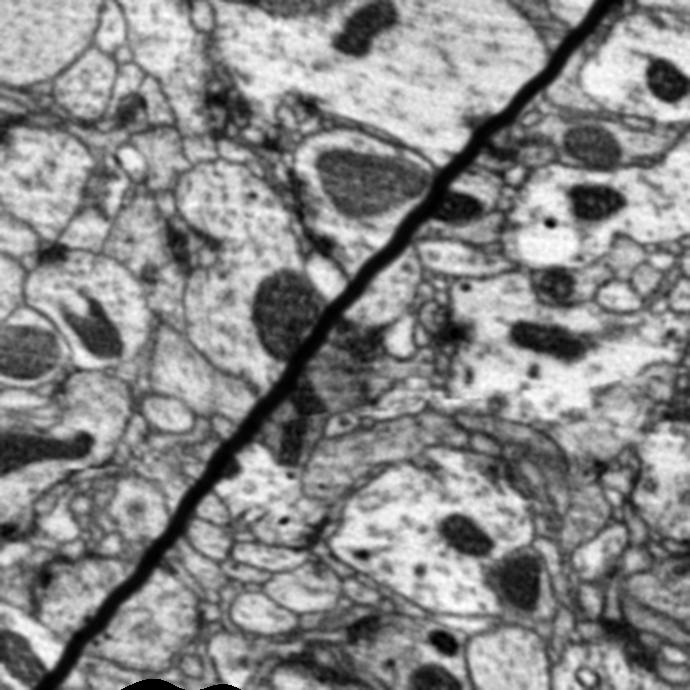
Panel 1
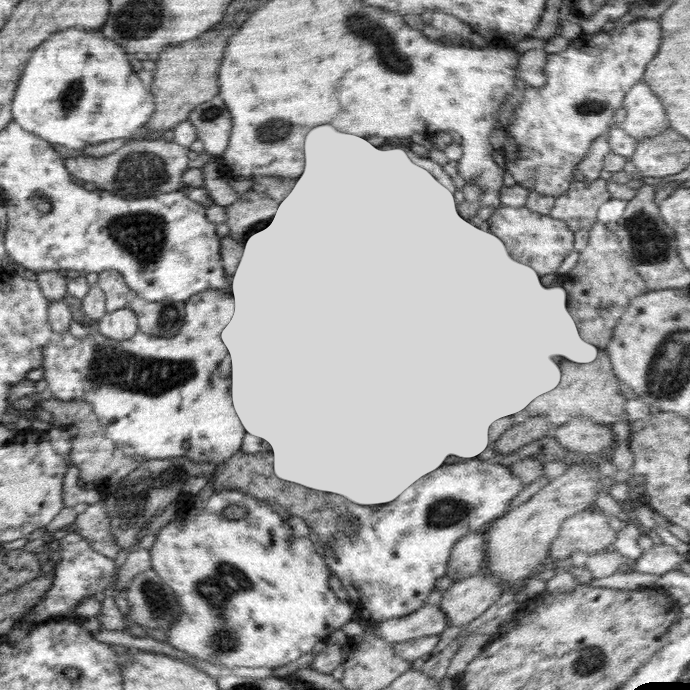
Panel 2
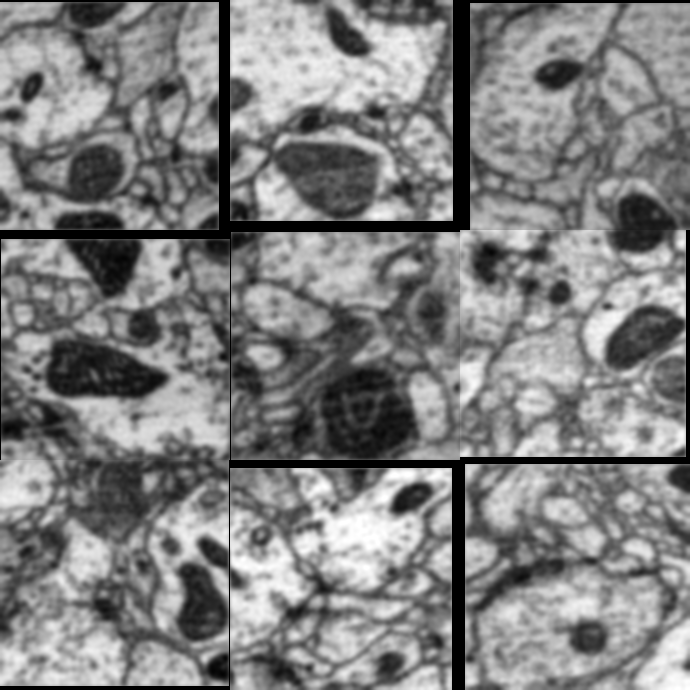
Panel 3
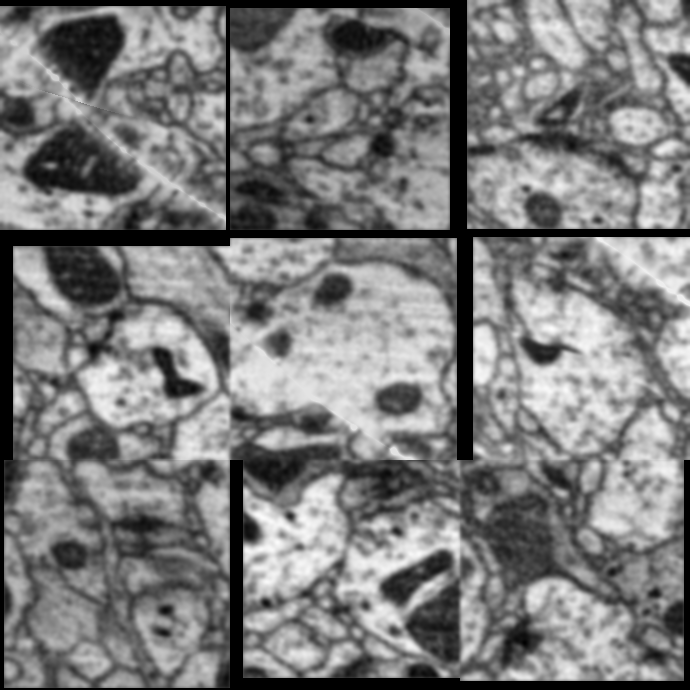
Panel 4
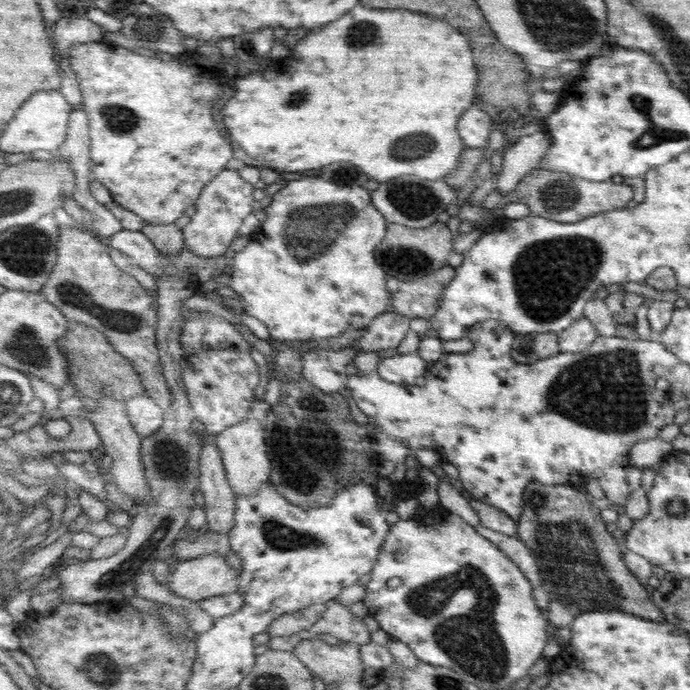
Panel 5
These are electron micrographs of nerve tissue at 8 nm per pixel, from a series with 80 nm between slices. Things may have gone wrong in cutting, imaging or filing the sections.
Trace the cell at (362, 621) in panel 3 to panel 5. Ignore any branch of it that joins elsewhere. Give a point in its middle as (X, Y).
(340, 668)

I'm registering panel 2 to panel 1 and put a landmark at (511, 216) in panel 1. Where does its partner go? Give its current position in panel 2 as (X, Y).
(208, 243)

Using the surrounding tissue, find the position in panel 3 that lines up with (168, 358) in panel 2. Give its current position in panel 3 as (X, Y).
(145, 363)

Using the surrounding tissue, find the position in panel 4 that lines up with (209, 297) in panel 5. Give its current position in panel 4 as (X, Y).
(164, 534)

